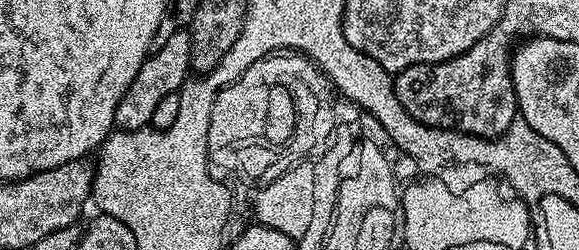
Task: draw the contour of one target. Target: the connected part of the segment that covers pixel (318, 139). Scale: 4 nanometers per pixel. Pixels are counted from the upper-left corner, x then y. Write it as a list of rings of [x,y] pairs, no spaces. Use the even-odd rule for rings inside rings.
[[[264,55],[262,59],[253,61],[249,69],[245,69],[245,73],[241,73],[241,77],[237,77],[231,84],[237,87],[239,103],[213,101],[215,119],[209,117],[211,132],[207,134],[207,157],[210,166],[220,176],[236,175],[237,178],[248,179],[256,185],[271,183],[296,163],[304,162],[310,151],[318,152],[332,138],[337,126],[335,107],[331,104],[333,91],[327,76],[306,55]]]

